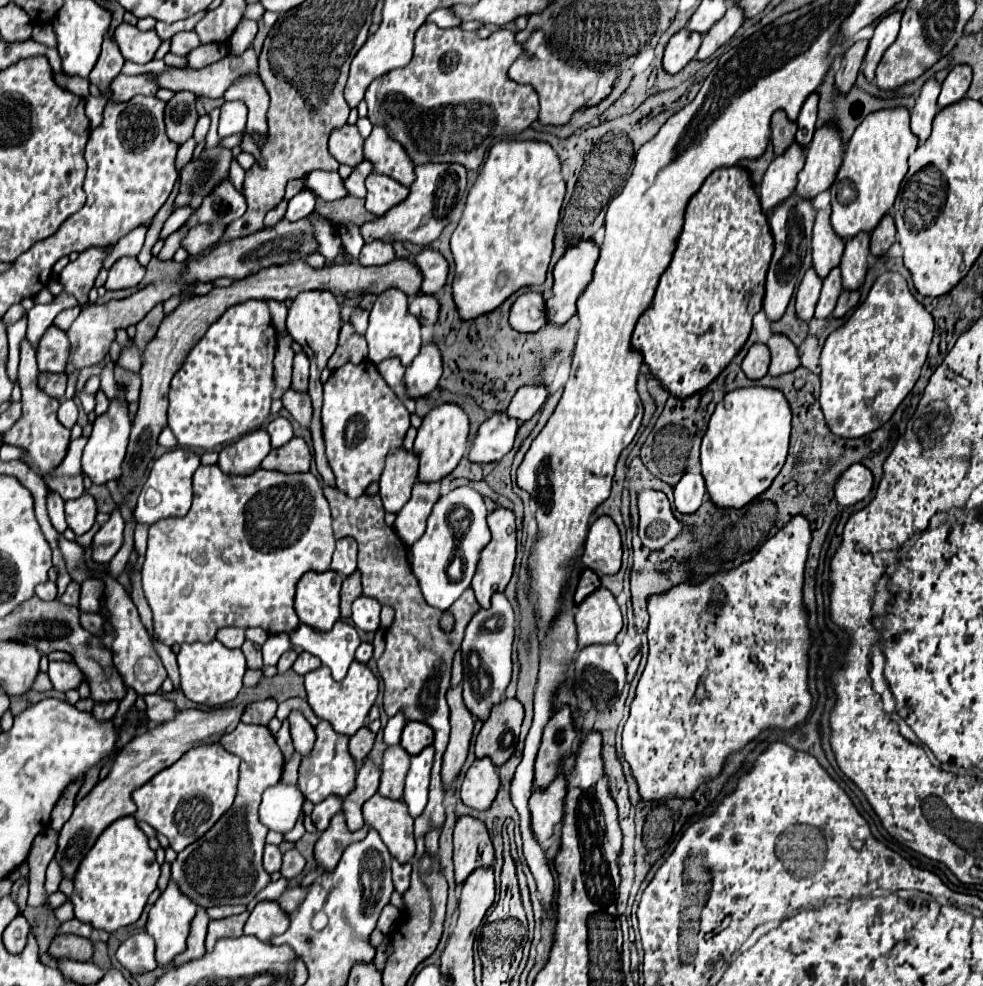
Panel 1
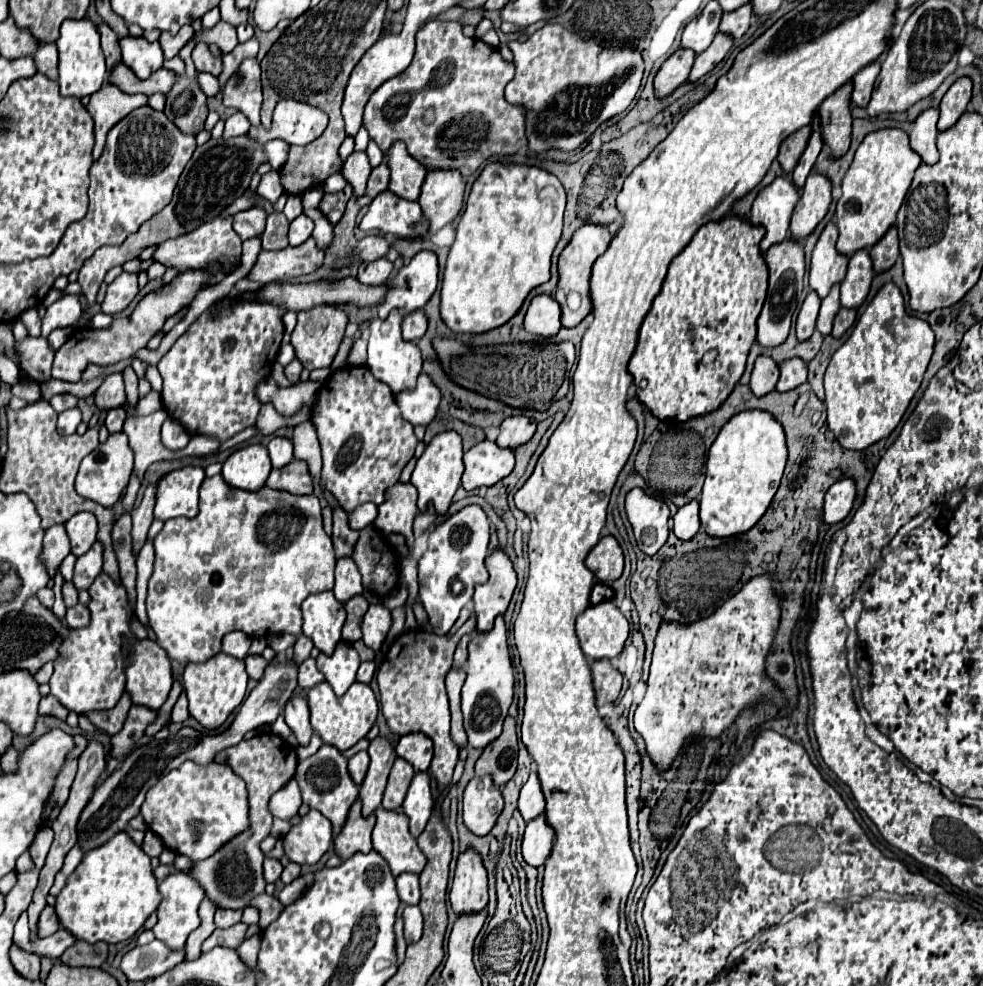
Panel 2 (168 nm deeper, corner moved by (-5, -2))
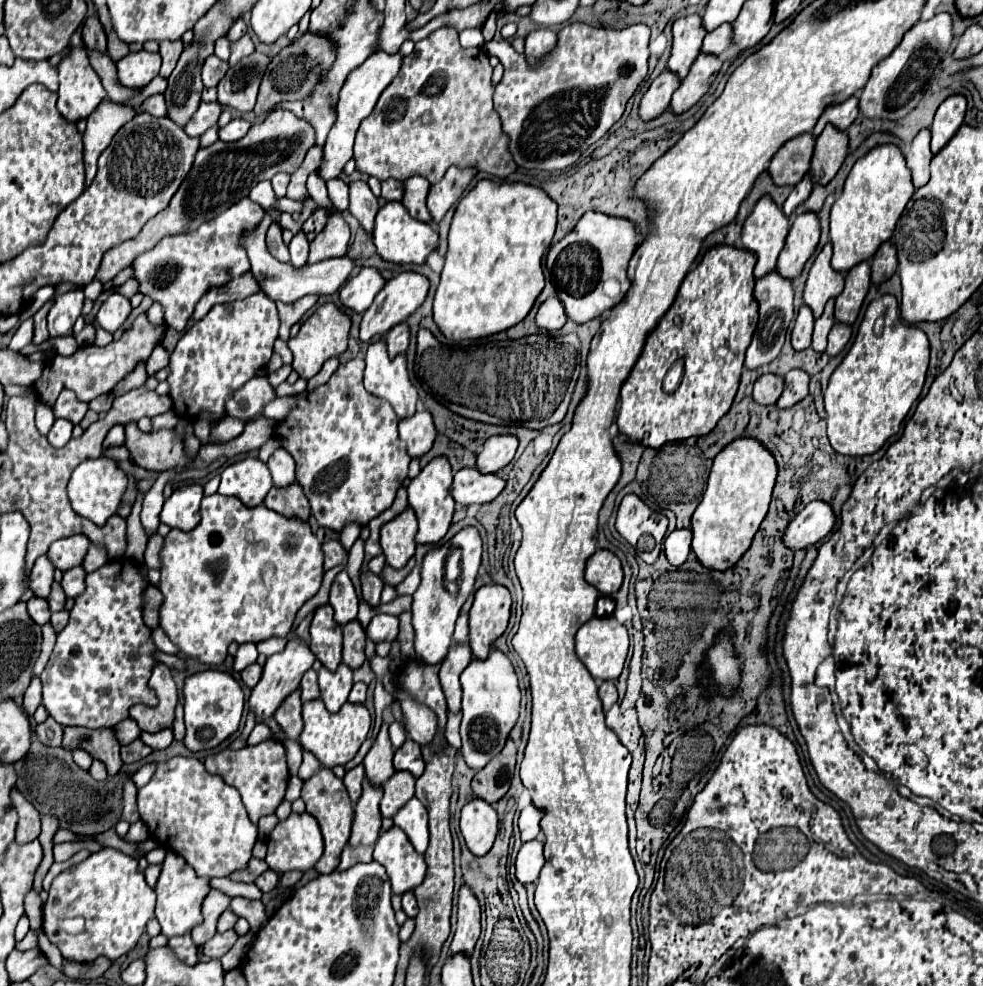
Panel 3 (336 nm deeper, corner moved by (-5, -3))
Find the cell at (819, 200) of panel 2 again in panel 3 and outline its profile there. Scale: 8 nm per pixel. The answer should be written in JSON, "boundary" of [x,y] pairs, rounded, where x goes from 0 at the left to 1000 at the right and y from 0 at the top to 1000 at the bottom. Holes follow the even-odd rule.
{"boundary":[[[817,216],[809,222],[799,251],[790,263],[790,277],[803,285],[811,283],[821,263],[833,246],[833,222],[829,216]]]}

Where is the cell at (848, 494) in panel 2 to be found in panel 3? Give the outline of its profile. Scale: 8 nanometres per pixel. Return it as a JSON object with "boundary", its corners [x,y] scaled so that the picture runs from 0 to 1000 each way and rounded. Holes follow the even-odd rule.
{"boundary":[[[827,508],[815,520],[807,524],[803,534],[799,537],[795,549],[801,557],[821,557],[837,547],[849,532],[849,522],[843,510]]]}

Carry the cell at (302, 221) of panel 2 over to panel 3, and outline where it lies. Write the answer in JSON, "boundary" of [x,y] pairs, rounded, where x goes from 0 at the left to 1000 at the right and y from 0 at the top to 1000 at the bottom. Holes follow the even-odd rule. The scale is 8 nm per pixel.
{"boundary":[[[308,234],[298,240],[298,244],[294,246],[294,255],[296,255],[296,269],[300,273],[310,271],[312,261],[314,261],[314,244],[312,244],[312,240],[310,240]]]}

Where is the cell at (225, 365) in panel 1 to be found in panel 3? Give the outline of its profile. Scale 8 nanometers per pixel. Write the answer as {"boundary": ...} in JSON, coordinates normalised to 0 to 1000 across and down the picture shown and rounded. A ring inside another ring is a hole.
{"boundary":[[[266,297],[253,299],[241,307],[217,311],[204,326],[186,338],[174,360],[174,380],[170,388],[180,421],[194,429],[202,425],[211,425],[213,429],[223,427],[229,421],[229,405],[274,368],[282,336],[282,311]]]}

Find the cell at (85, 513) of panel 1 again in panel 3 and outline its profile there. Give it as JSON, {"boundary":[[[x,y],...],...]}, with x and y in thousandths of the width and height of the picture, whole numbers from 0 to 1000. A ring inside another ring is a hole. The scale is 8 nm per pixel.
{"boundary":[[[72,543],[70,547],[60,547],[52,551],[48,559],[48,567],[54,571],[60,579],[70,579],[78,573],[82,573],[82,567],[86,565],[86,559],[91,557],[91,547],[84,543]]]}

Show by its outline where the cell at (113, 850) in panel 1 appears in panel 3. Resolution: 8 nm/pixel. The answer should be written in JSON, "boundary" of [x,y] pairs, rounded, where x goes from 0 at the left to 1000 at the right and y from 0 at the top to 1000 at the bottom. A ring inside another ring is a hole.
{"boundary":[[[103,861],[86,873],[60,885],[50,902],[50,910],[44,918],[44,946],[52,956],[56,956],[64,973],[74,977],[93,977],[95,973],[107,969],[109,973],[121,973],[133,965],[148,944],[152,932],[158,930],[158,904],[148,896],[145,885],[139,879],[139,871],[127,867],[119,861]]]}

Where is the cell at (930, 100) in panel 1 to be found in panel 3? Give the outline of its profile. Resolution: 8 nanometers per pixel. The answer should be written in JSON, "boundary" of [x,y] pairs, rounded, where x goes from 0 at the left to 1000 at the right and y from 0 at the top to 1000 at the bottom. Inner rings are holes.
{"boundary":[[[939,131],[927,145],[923,155],[923,169],[927,171],[929,190],[935,192],[945,184],[945,165],[947,165],[947,151],[945,151],[945,131]]]}

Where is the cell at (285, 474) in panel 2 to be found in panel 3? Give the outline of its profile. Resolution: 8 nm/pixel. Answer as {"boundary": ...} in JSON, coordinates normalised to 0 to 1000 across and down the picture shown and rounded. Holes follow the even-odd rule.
{"boundary":[[[302,490],[298,494],[292,494],[290,498],[278,494],[274,498],[274,502],[270,504],[268,512],[294,526],[304,526],[304,528],[314,526],[314,508],[310,506],[310,502]]]}

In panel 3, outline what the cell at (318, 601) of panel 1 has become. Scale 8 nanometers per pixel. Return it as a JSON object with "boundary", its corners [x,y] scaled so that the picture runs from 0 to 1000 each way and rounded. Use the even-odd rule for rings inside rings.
{"boundary":[[[327,614],[316,632],[316,660],[335,681],[341,681],[347,672],[347,650],[349,640],[339,632],[339,618]]]}

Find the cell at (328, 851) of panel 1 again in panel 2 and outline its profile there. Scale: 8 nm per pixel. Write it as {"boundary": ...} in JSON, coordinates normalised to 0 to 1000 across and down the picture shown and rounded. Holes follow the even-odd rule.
{"boundary":[[[363,811],[353,828],[351,838],[347,840],[347,844],[341,848],[339,858],[341,858],[341,866],[347,872],[357,870],[363,862],[367,864],[375,864],[377,858],[377,842],[381,838],[381,826],[377,826],[375,830],[367,828],[367,813]]]}

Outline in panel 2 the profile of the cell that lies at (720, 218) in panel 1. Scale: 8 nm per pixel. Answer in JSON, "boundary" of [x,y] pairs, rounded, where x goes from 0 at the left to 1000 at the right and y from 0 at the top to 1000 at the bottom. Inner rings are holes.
{"boundary":[[[740,217],[733,223],[723,223],[713,229],[699,252],[683,266],[679,282],[670,300],[664,306],[664,312],[654,325],[650,337],[650,349],[640,367],[640,377],[644,379],[644,387],[648,394],[648,404],[670,424],[670,426],[689,426],[697,428],[705,422],[719,420],[727,416],[752,387],[758,365],[764,349],[770,339],[770,320],[776,312],[780,300],[780,282],[782,272],[772,254],[772,245],[776,241],[776,231],[766,229],[762,223]],[[727,353],[729,363],[725,369],[715,369],[715,361],[719,355]]]}

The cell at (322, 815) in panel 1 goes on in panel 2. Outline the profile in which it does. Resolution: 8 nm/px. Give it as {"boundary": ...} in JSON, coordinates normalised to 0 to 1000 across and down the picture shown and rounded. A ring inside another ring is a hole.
{"boundary":[[[316,822],[290,848],[290,866],[302,876],[320,876],[337,860],[339,836],[325,822]]]}

